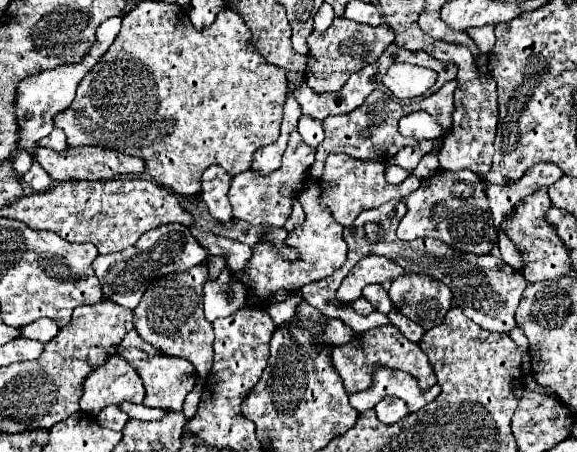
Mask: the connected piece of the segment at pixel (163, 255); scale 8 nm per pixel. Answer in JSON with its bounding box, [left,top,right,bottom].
[93,224,207,308]

